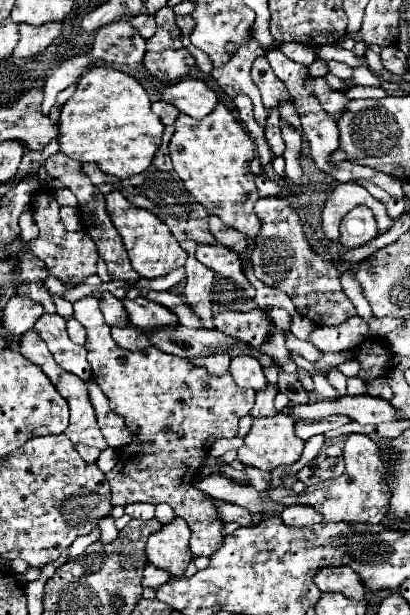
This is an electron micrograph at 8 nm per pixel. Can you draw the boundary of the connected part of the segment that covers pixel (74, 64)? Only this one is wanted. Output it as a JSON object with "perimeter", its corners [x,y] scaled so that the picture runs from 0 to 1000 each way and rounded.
{"perimeter":[[[176,93],[161,102],[151,102],[107,135],[107,164],[102,164],[102,182],[112,187],[122,184],[127,171],[137,167],[137,154],[161,145],[166,138],[185,135],[185,128],[205,119],[210,106],[220,106],[220,99],[195,99],[200,93]]]}

